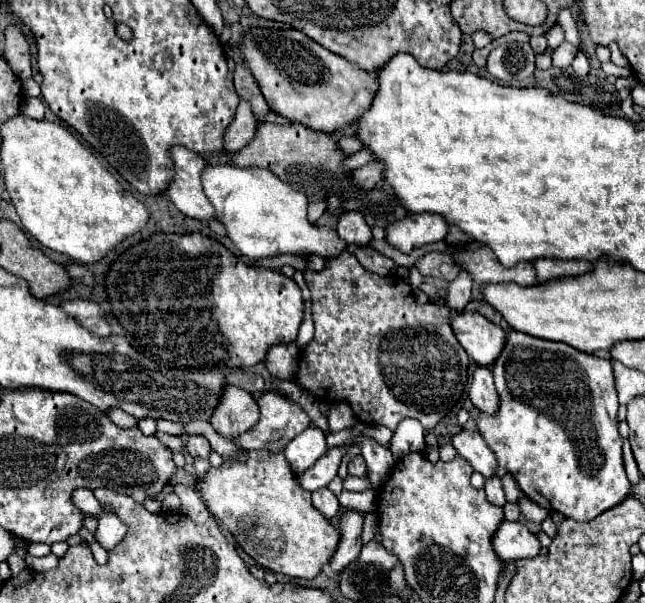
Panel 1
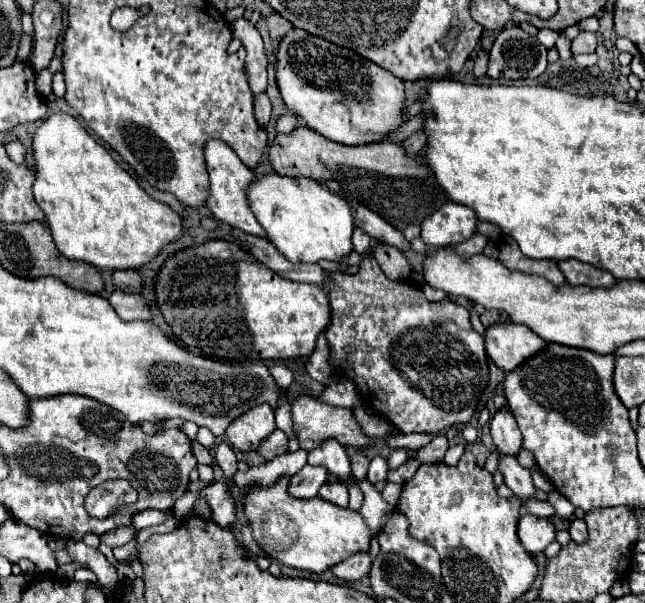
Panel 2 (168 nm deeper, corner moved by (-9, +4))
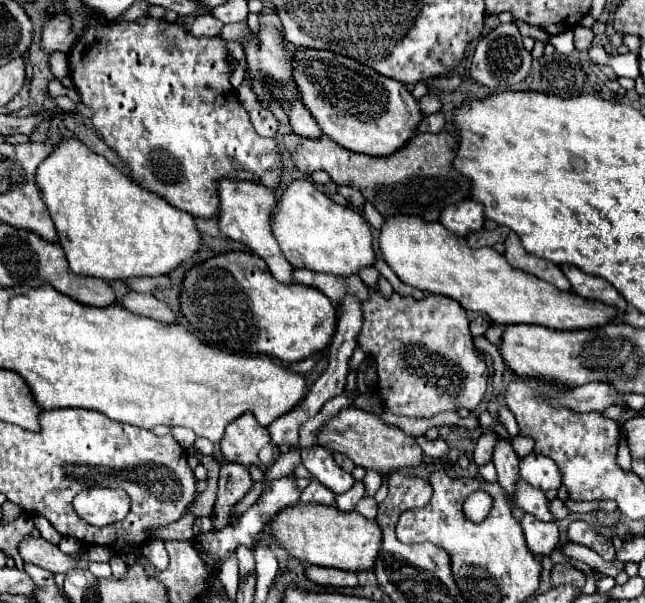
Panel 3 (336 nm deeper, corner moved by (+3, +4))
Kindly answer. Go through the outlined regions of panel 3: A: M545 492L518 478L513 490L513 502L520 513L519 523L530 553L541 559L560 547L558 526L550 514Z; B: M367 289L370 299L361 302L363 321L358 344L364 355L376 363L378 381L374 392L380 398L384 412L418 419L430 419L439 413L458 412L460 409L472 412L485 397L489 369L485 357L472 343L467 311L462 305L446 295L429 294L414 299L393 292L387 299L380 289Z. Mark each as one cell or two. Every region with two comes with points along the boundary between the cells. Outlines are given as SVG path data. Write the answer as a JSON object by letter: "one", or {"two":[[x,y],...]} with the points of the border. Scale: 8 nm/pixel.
{"A":{"two":[[520,513],[529,512],[540,520],[553,520]]},"B":"one"}

